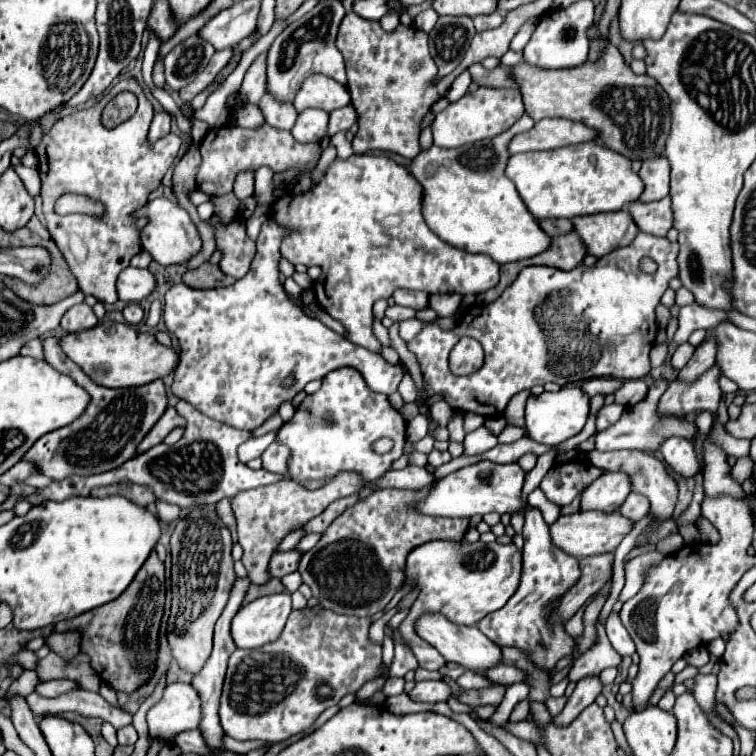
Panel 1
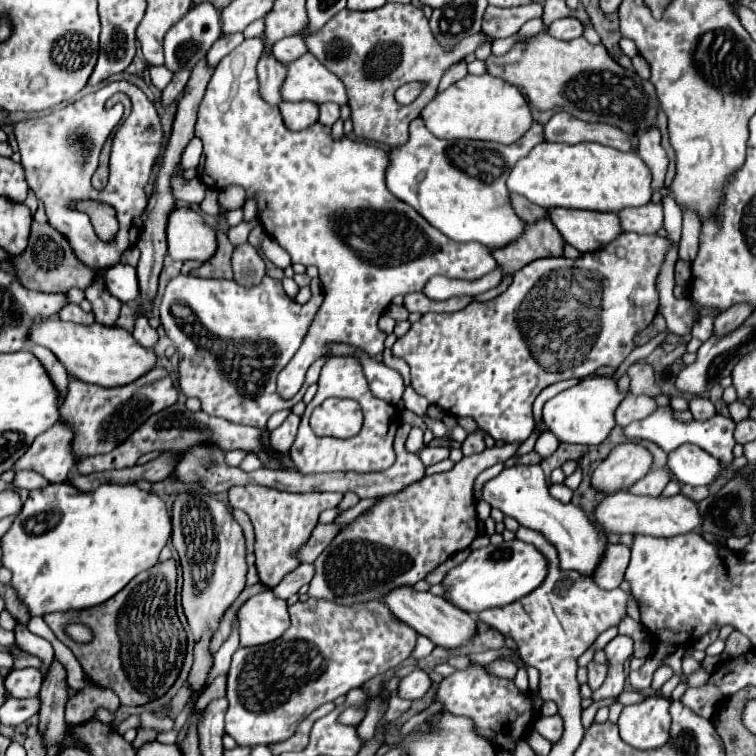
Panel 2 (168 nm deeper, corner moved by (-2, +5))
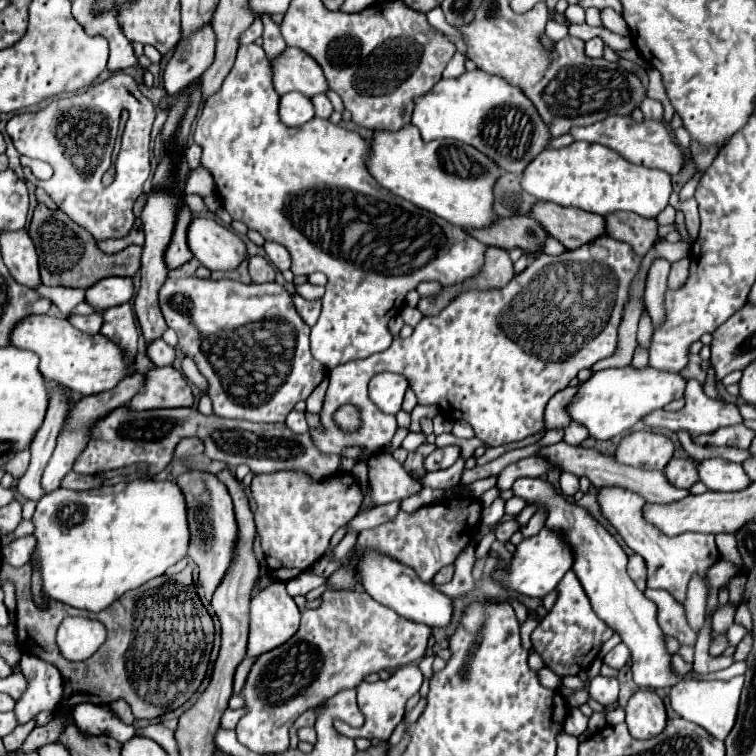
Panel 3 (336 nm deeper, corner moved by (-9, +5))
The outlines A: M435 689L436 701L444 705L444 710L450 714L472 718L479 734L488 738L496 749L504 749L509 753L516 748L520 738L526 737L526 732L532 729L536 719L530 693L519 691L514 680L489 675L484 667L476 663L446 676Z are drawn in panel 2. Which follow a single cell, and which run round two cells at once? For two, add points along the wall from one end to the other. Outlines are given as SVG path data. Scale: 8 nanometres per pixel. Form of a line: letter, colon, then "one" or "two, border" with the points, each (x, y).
A: one

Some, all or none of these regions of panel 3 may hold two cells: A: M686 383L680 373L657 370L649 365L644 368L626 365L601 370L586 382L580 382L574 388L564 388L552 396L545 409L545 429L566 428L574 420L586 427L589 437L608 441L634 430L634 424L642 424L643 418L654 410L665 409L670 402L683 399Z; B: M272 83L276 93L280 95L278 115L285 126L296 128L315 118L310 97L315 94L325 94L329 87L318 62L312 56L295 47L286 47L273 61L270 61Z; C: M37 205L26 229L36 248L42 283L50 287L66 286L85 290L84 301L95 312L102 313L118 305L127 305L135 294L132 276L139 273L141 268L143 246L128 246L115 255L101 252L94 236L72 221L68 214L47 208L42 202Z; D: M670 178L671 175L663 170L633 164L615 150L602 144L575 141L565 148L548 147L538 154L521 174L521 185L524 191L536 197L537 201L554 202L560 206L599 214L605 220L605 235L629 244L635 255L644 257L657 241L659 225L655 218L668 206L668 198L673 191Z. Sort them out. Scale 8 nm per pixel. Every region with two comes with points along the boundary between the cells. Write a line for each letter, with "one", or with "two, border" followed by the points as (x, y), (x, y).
A: two, border (583, 382), (567, 406), (567, 412), (572, 419)
B: two, border (280, 95), (295, 90), (309, 97)
C: two, border (131, 277), (109, 275), (102, 277), (85, 290)
D: two, border (603, 217), (607, 213), (624, 210), (654, 219)

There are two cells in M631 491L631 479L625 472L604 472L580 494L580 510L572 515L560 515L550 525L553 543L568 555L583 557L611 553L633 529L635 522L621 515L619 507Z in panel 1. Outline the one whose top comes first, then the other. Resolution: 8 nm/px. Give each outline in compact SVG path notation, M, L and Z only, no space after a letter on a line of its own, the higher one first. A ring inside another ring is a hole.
M604 472L580 494L580 511L618 511L631 491L631 479L625 472Z
M578 511L572 515L560 515L550 525L553 543L568 555L574 555L580 560L583 557L611 553L617 549L623 538L633 529L635 522L621 515L620 511L603 513L603 511Z

